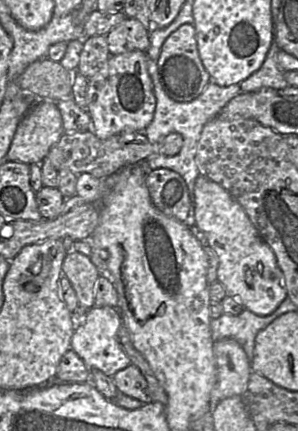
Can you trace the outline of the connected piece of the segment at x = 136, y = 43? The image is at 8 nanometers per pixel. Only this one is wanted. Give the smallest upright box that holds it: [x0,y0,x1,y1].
[106,17,150,55]

